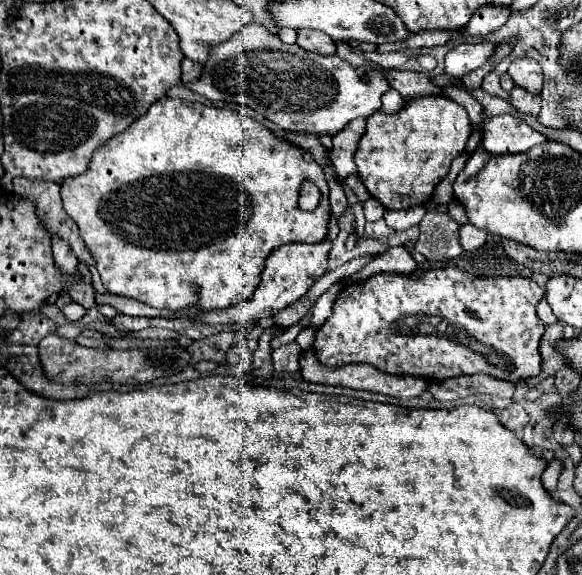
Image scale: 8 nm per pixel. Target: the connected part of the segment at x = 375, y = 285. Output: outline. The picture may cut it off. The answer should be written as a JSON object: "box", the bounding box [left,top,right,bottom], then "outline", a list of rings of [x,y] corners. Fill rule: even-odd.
{"box":[314,266,546,380],"outline":[[[442,266],[442,268],[416,268],[410,274],[392,274],[392,272],[380,272],[370,276],[368,280],[362,282],[352,282],[344,286],[338,292],[338,298],[332,306],[330,318],[316,330],[316,342],[314,342],[314,352],[318,360],[326,366],[342,366],[342,364],[370,364],[374,368],[380,368],[390,374],[402,374],[402,376],[420,376],[426,380],[446,380],[446,378],[456,378],[456,376],[466,376],[466,374],[476,374],[484,372],[488,376],[500,378],[500,380],[526,380],[530,376],[536,376],[540,372],[540,354],[538,354],[538,344],[544,334],[544,324],[536,316],[536,302],[544,296],[546,292],[532,280],[524,276],[476,276],[472,272],[464,272],[460,266]]]}

